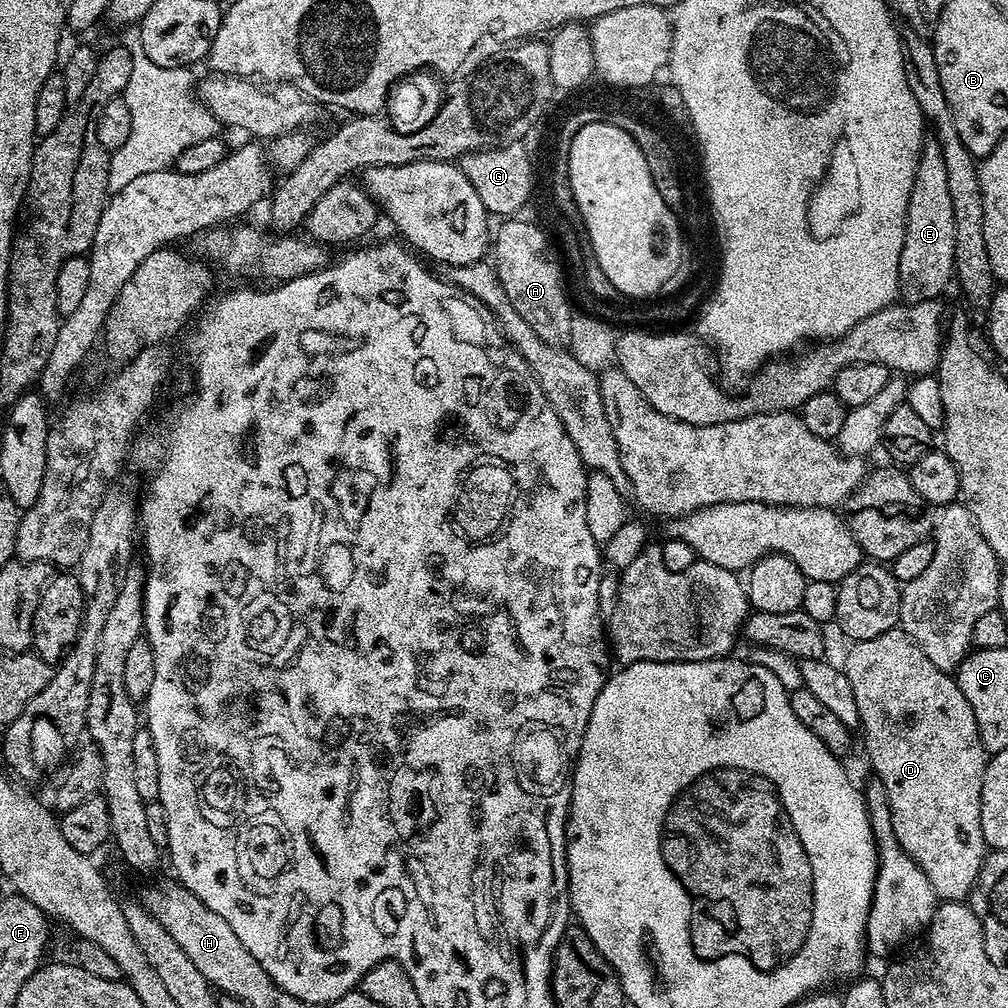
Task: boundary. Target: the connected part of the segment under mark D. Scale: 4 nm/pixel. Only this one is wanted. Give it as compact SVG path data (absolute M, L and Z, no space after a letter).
M897 626L878 638L866 638L851 645L842 668L848 674L858 704L864 748L875 779L886 786L894 838L930 878L930 886L941 901L967 901L984 864L986 845L982 834L980 799L986 753L978 734L978 722L970 702L949 673L938 670L926 654Z

